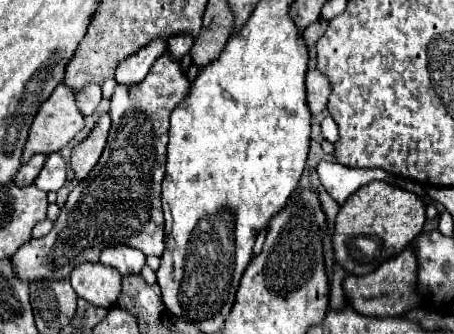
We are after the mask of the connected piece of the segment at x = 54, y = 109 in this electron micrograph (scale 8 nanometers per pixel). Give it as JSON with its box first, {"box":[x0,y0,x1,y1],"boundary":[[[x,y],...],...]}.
{"box":[21,85,83,163],"boundary":[[[59,85],[53,95],[39,107],[39,113],[33,119],[33,125],[29,129],[29,137],[27,143],[23,147],[23,155],[21,155],[21,163],[27,163],[35,153],[55,153],[61,147],[65,147],[81,129],[83,129],[83,115],[79,113],[77,105],[75,105],[75,97],[73,91],[67,85]]]}

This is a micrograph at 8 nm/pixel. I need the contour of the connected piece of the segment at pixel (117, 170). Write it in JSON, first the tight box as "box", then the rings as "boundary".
{"box":[13,51,189,279],"boundary":[[[165,51],[151,67],[149,75],[137,85],[117,85],[111,97],[111,131],[107,147],[93,171],[77,183],[63,205],[59,219],[55,221],[49,235],[41,239],[31,239],[21,245],[17,255],[13,255],[15,273],[21,279],[67,279],[71,271],[81,263],[97,263],[99,255],[107,247],[121,243],[131,243],[131,247],[141,249],[145,255],[163,255],[165,251],[165,219],[161,209],[161,181],[165,177],[167,161],[167,135],[169,135],[169,115],[173,107],[185,99],[189,91],[189,79],[181,69],[181,61]]]}

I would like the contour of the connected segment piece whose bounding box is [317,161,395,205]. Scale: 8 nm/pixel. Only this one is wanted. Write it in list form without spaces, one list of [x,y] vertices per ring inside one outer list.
[[[321,161],[317,167],[317,173],[325,191],[339,205],[343,205],[349,199],[349,195],[353,195],[359,187],[367,185],[373,179],[387,179],[389,183],[395,183],[395,179],[381,169],[351,169],[329,161]]]

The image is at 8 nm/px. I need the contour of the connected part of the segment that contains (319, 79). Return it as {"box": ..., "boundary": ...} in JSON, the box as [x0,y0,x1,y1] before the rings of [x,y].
{"box":[305,69,331,115],"boundary":[[[311,69],[307,73],[305,83],[307,83],[307,101],[309,101],[309,107],[311,107],[311,113],[319,115],[327,107],[327,101],[329,101],[329,95],[331,95],[331,83],[317,69]]]}

